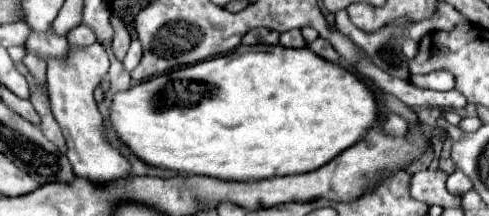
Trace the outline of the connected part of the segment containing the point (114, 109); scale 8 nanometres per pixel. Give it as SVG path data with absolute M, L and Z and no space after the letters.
M239 46L235 52L217 56L211 60L203 60L193 66L185 66L179 70L169 70L161 76L155 76L147 82L141 82L125 92L117 92L113 98L111 106L111 124L113 130L119 134L119 138L147 164L157 166L157 168L169 168L169 170L179 170L179 172L189 172L189 174L203 174L203 176L213 176L221 180L263 180L269 176L287 176L287 174L297 174L297 172L311 172L313 168L321 168L321 164L327 164L337 156L339 152L345 152L345 148L351 148L373 128L379 120L377 114L377 100L375 94L369 90L367 84L363 84L353 72L343 68L341 64L325 62L325 58L317 56L309 48L283 48L283 46Z

